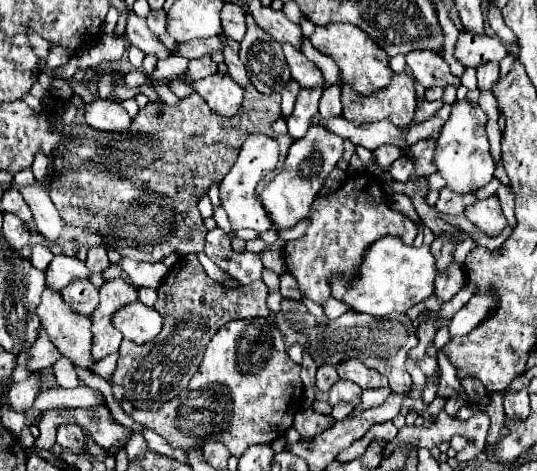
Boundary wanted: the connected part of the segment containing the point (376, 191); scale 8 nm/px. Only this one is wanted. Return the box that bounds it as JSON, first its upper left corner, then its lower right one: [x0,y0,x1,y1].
[283,172,417,304]

